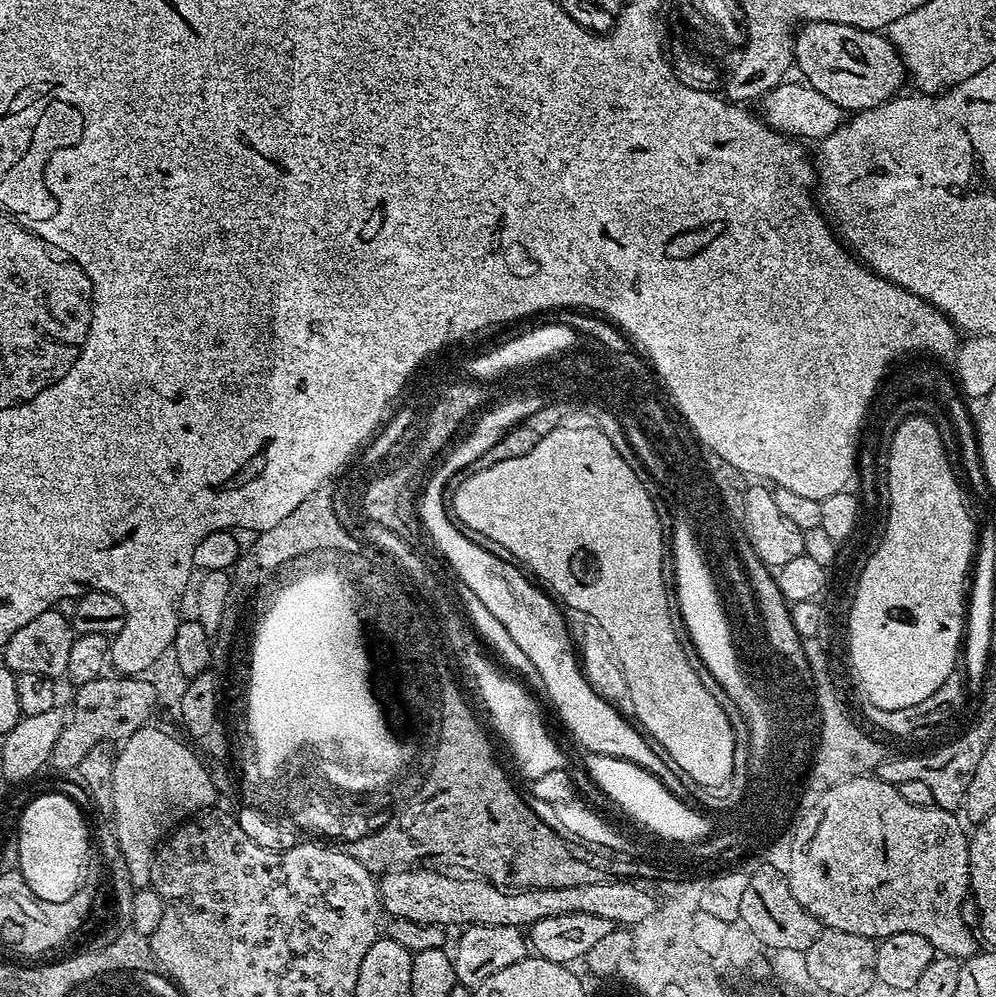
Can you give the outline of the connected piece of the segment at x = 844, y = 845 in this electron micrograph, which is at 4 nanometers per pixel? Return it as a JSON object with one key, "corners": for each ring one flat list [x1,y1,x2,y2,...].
{"corners":[[865,774,855,776,846,782,842,782,833,788,825,788,819,793,820,796,808,808,808,813,795,821,791,829,792,849,788,852,788,868,786,875,788,885,798,898,798,902,803,906,815,920,819,920,824,928,842,930,846,934,862,934,866,938,874,941,881,941,890,934,922,934,926,942,930,942,933,953,942,956,953,956,955,960,961,962,969,956,976,955,978,951,978,936,966,922,963,921,962,906,965,899,970,896,970,854,968,853,969,833,964,833,964,828,960,825,959,815,956,812,947,812,938,807,927,808,926,806,914,806,911,802,906,802,902,798,899,787,895,784,882,782,875,774]]}

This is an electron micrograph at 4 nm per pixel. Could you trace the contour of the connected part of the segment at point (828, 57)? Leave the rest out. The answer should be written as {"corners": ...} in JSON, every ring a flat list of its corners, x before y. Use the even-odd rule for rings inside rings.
{"corners":[[813,20,799,29,794,40,794,64,800,72,807,85,820,94,826,95,831,102,843,108,845,113,855,114,865,112,867,108,877,108,891,100,893,96,901,91,900,88,906,84,906,69,904,60,899,50,892,45,883,31,871,28,855,28,849,24,835,24,825,20]]}

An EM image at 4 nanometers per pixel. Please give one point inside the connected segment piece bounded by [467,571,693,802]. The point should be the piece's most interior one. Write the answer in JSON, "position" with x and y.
{"position":[538,626]}

